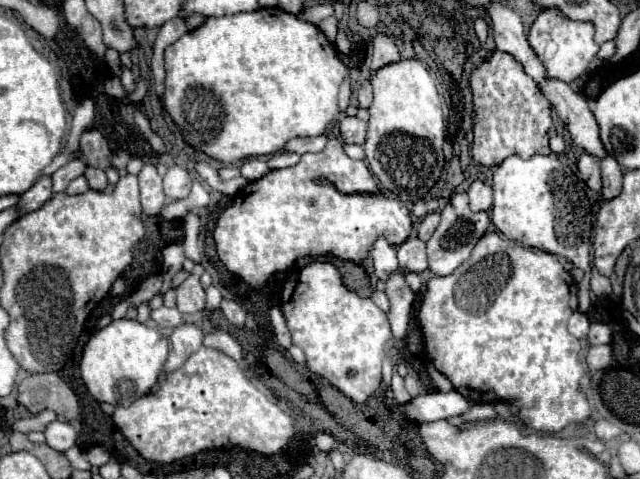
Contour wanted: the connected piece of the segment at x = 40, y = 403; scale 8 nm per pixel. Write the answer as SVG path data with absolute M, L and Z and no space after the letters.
M33 373L23 379L17 401L31 413L51 409L59 419L65 421L79 417L79 401L57 373Z

